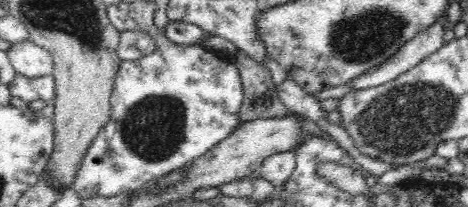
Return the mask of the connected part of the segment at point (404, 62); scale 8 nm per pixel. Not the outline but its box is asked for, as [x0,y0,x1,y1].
[351,20,446,90]

